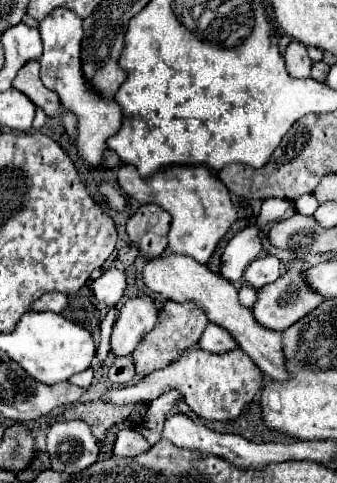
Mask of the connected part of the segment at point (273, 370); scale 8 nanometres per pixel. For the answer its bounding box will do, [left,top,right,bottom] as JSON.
[144,251,292,381]

